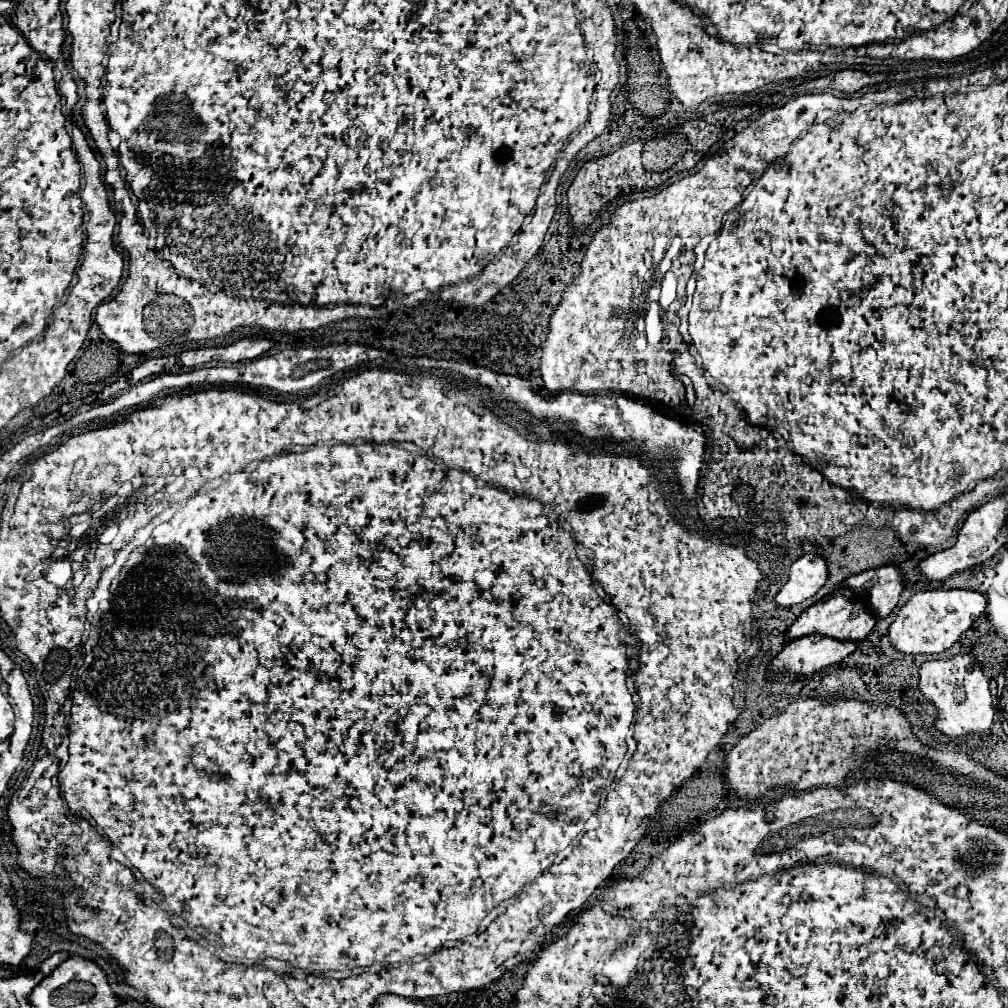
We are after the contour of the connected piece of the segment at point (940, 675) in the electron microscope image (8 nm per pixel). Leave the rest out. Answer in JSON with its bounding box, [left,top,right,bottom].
[919,655,995,739]

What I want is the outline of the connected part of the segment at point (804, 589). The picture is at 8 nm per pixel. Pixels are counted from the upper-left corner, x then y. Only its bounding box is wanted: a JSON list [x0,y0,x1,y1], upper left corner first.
[775,555,827,607]

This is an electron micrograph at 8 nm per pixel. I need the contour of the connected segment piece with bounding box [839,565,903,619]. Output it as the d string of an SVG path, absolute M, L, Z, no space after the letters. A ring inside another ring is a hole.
M895 565L857 573L839 583L839 589L863 589L869 595L869 611L879 619L885 619L899 601L903 591L903 577Z

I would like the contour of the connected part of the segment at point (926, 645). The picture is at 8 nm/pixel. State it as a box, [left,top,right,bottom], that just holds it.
[889,589,985,653]

